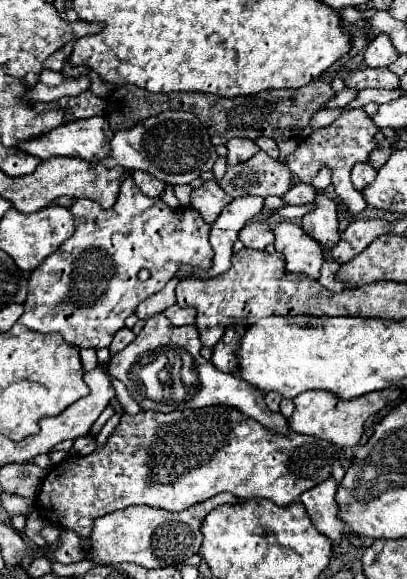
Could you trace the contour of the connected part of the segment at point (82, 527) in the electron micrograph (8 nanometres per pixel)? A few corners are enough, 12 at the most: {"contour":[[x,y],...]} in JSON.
{"contour":[[233,407],[125,413],[51,467],[39,507],[81,539],[131,505],[227,491],[285,507],[337,445]]}

